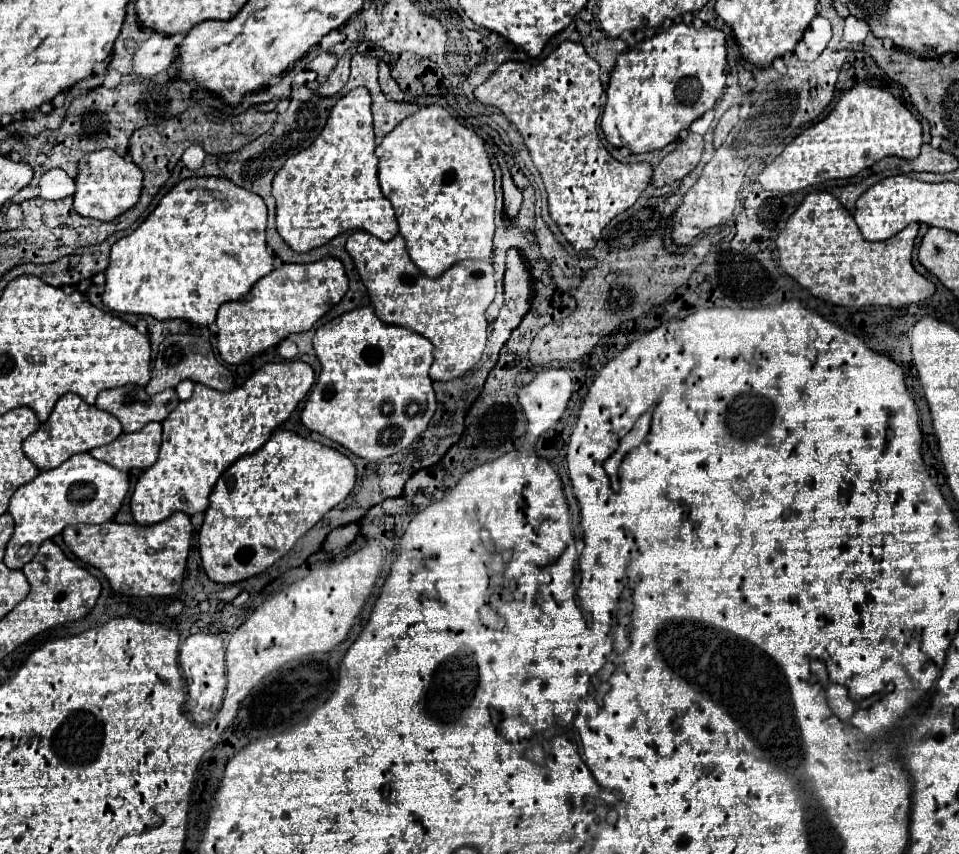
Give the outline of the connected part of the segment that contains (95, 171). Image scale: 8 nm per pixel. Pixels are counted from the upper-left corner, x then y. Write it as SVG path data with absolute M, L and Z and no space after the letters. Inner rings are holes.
M101 149L83 155L75 183L77 183L77 191L73 195L75 211L81 217L113 221L115 217L123 215L139 201L143 189L143 171L135 163L119 157L113 149Z

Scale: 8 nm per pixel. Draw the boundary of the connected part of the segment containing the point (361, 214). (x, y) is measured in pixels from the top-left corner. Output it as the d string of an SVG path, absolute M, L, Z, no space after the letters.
M357 87L335 103L319 137L277 171L273 197L277 201L277 231L299 253L321 247L351 229L367 231L383 241L391 241L399 233L391 201L383 197L377 181L371 95L367 89Z

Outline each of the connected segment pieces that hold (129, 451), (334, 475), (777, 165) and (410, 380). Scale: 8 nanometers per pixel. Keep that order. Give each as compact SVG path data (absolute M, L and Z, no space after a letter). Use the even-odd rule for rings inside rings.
M149 423L141 431L121 433L113 443L91 449L89 453L121 471L147 469L157 461L161 447L161 423Z
M275 431L271 435L271 439L255 453L251 455L245 455L241 457L239 461L235 461L225 473L223 477L217 481L211 497L209 497L209 509L205 511L205 521L203 521L203 527L199 531L199 553L201 553L201 561L203 561L203 567L205 567L205 573L211 581L215 583L223 583L223 585L231 585L231 583L239 583L239 581L245 581L253 575L259 575L263 573L265 569L269 569L275 561L279 561L285 553L289 553L293 549L293 545L297 543L297 539L301 539L327 511L331 511L333 507L337 507L355 487L355 465L343 455L339 453L337 449L333 447L327 447L327 445L321 445L317 441L311 441L311 439L305 439L297 433L291 433L291 431Z
M855 85L849 93L843 95L843 99L837 103L837 107L819 123L807 127L799 137L795 137L783 153L763 169L759 175L759 183L765 191L779 191L779 193L793 193L829 179L847 179L857 175L859 171L871 167L873 163L885 159L885 157L901 157L901 159L915 159L921 151L921 123L919 119L901 103L897 101L889 91L871 87L871 85Z
M359 307L321 325L315 331L313 347L317 359L321 361L321 375L313 385L301 413L301 421L309 431L321 433L357 457L379 461L409 447L427 429L437 407L433 381L429 379L429 367L433 363L433 345L429 339L415 331L379 321L373 307ZM385 403L393 405L391 415L383 413Z

